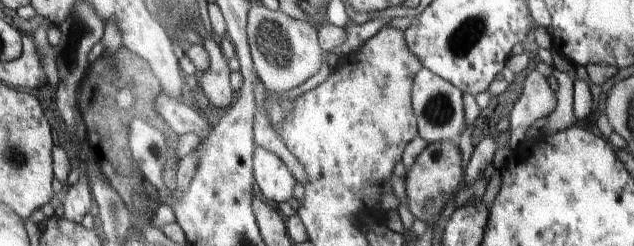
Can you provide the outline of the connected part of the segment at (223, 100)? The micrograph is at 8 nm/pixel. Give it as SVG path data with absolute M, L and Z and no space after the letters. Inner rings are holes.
M213 38L200 41L208 53L209 65L200 76L199 88L214 106L224 109L232 104L232 96L234 96L234 90L229 81L231 72L228 68L228 59Z

